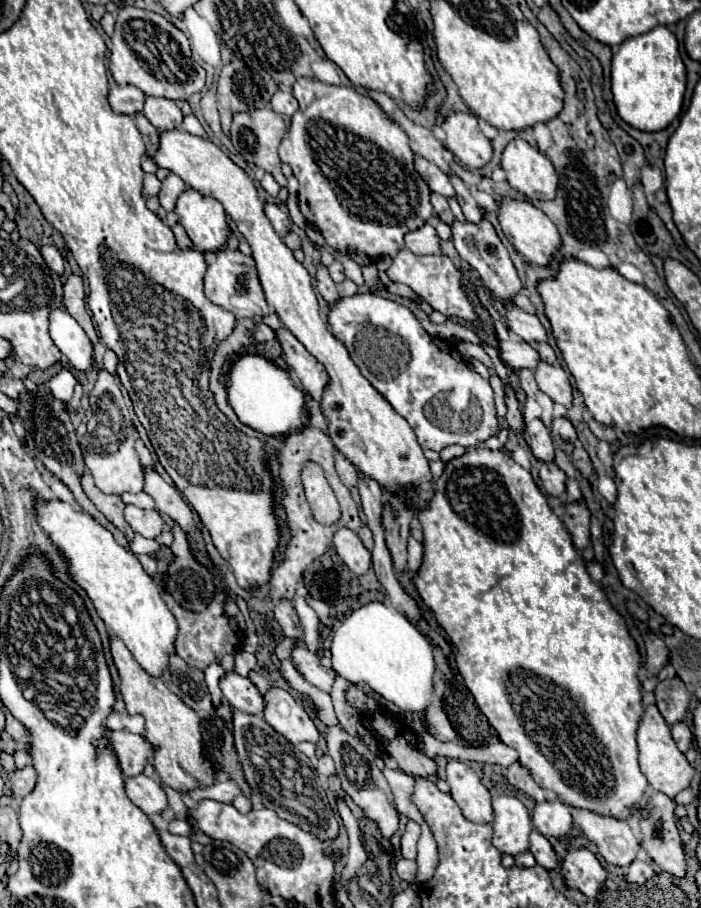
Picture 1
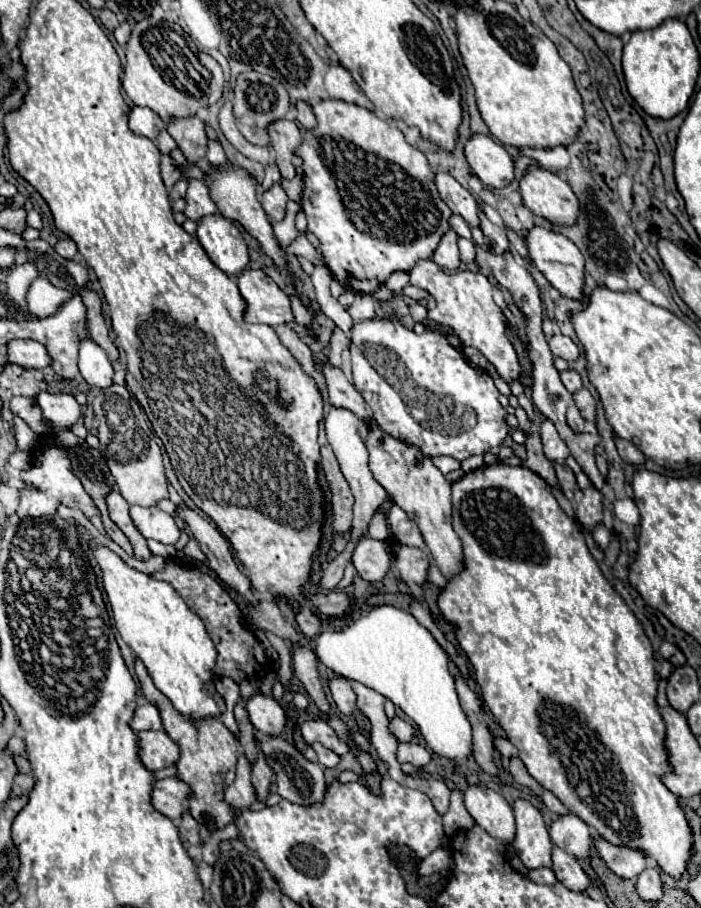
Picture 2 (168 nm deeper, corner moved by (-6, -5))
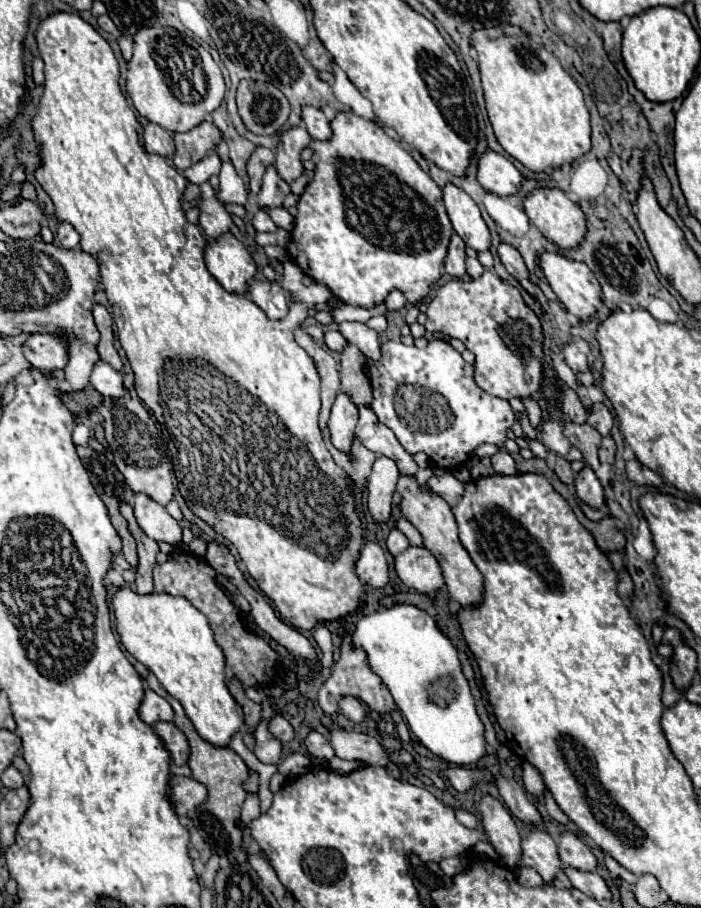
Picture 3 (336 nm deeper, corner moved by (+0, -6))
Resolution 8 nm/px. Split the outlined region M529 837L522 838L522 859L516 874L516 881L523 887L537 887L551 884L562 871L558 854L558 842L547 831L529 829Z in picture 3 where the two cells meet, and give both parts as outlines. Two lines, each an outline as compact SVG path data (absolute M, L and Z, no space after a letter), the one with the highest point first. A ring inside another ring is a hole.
M529 829L529 837L522 838L522 859L520 866L533 867L546 884L551 884L562 871L561 858L558 854L558 842L547 831Z
M523 867L518 868L516 874L516 881L519 882L523 887L537 887L541 885L546 885L541 875L533 869L533 867Z

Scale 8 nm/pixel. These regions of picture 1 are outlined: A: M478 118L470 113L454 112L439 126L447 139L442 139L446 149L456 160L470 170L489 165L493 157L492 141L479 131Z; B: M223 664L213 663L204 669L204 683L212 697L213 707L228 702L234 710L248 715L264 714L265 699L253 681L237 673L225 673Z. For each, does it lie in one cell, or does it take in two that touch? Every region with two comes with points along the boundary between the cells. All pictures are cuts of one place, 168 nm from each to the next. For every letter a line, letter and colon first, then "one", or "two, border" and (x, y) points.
A: one
B: two, border (225, 673), (219, 682), (224, 700)

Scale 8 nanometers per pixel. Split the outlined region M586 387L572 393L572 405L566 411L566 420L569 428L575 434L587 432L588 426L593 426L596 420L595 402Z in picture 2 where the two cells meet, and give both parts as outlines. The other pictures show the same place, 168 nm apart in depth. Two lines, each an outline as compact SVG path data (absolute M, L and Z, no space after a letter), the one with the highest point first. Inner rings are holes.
M586 387L572 393L572 403L579 409L580 416L586 420L587 426L593 426L596 420L595 402L596 400L591 395Z
M574 404L568 406L566 420L569 428L575 434L587 432L588 426L586 420L583 420L582 416L580 416L579 409Z

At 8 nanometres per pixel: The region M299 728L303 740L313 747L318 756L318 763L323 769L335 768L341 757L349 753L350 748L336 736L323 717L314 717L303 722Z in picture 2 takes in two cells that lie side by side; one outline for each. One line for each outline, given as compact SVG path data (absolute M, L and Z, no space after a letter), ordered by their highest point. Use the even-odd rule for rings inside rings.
M323 717L306 720L300 727L299 732L303 736L303 740L310 746L319 743L340 757L351 751L347 744L344 744L343 740L336 736L334 730L327 725L327 721Z
M319 743L312 744L313 750L317 753L318 763L323 767L323 769L335 768L339 765L341 757L331 750L327 750Z

